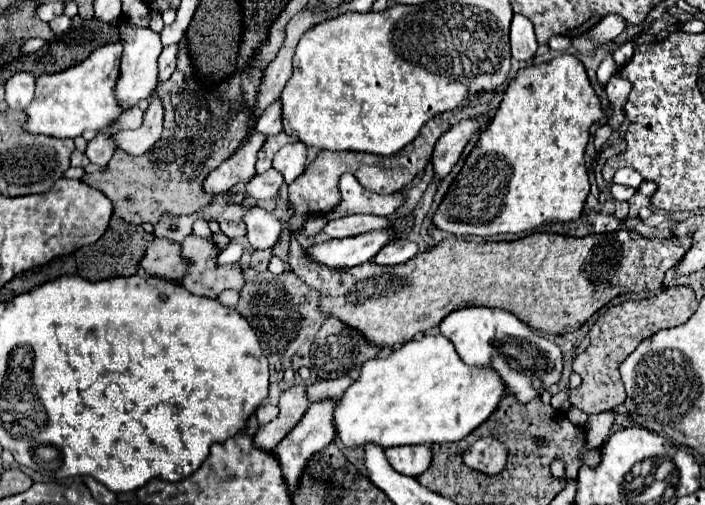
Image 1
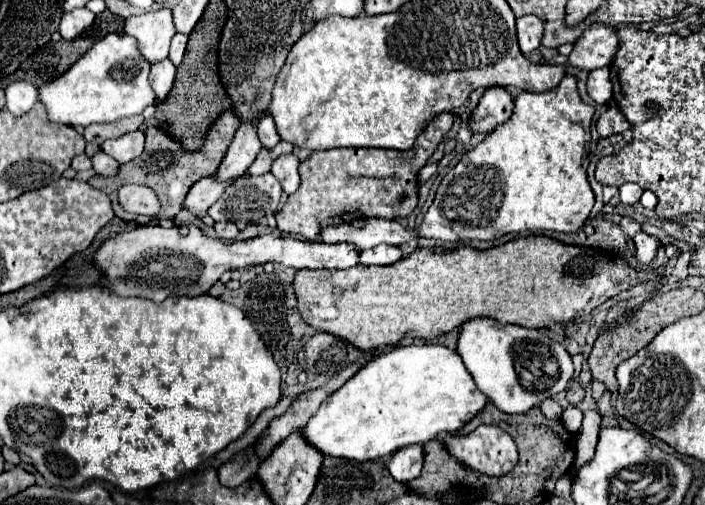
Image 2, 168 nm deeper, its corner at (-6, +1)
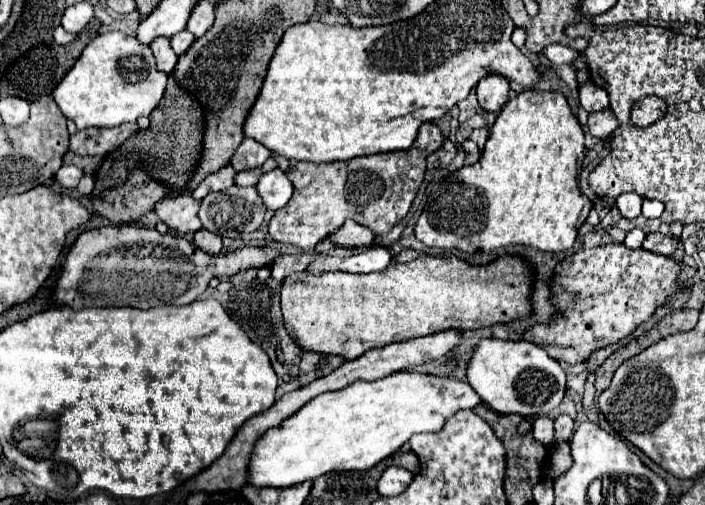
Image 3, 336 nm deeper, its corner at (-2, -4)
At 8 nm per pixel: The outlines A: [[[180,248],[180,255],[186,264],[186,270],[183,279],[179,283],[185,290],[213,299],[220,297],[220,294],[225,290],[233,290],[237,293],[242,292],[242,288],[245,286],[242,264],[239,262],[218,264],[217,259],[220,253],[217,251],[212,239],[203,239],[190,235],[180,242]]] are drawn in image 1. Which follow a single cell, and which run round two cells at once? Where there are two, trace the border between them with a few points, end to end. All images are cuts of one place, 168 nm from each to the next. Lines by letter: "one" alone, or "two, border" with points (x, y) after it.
A: one

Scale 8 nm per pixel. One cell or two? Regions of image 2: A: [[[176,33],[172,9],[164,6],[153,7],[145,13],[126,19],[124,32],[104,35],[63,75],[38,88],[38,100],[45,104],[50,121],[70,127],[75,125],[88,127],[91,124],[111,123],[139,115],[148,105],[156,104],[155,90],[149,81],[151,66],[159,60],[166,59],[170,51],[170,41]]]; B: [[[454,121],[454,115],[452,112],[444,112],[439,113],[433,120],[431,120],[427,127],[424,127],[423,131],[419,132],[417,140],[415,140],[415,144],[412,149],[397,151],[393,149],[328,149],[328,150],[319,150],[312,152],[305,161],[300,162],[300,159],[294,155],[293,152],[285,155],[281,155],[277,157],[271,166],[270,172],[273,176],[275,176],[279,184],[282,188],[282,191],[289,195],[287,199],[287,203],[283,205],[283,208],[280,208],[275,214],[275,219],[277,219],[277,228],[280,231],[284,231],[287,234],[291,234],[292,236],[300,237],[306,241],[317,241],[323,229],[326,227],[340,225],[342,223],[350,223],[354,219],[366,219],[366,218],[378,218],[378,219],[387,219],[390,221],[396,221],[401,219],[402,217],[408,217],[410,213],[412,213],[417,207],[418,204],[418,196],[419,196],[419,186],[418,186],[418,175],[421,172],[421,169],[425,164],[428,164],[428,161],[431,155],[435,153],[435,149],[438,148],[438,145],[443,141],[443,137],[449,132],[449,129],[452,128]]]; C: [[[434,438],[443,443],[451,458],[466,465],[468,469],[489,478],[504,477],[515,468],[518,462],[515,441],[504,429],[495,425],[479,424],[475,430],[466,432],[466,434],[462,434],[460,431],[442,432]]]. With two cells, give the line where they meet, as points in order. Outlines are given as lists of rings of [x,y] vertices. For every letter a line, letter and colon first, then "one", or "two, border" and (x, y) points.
A: two, border (123, 32), (132, 36), (137, 43), (138, 50), (152, 63)
B: two, border (300, 162), (298, 166), (299, 186), (289, 195)
C: one

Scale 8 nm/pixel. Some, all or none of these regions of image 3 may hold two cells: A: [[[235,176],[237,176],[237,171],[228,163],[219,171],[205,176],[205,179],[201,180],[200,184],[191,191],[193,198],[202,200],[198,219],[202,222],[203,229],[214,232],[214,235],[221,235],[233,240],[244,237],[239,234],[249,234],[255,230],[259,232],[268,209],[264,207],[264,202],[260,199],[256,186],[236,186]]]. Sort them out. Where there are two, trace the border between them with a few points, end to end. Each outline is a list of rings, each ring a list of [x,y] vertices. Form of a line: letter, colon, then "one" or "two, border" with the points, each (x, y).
A: two, border (234, 185), (223, 190), (211, 191), (201, 199)

